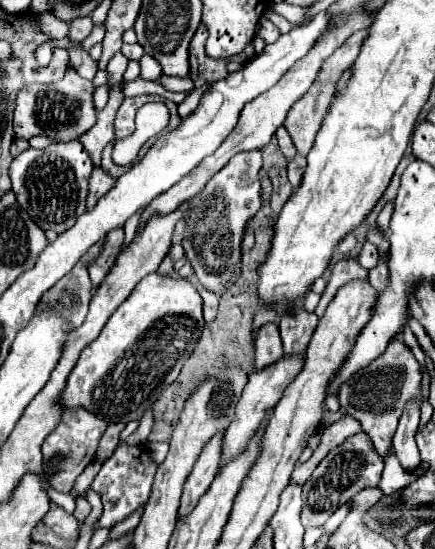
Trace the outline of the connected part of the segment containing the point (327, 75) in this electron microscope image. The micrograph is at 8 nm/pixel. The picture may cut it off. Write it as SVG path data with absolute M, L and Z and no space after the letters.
M361 29L361 31L357 31L355 35L351 35L351 37L325 61L325 65L323 65L323 69L319 71L319 75L317 75L315 83L311 85L311 89L289 109L289 115L287 115L287 119L285 119L283 125L285 125L285 129L289 131L289 135L291 135L291 139L293 139L295 149L297 149L299 155L307 157L307 153L311 151L313 141L315 141L315 135L317 135L317 129L321 127L321 121L325 119L325 115L327 115L327 111L329 111L329 105L331 105L331 101L333 101L335 81L339 79L339 75L341 75L351 63L355 63L355 57L359 55L361 45L363 45L363 41L367 39L367 35L369 35L369 29Z

